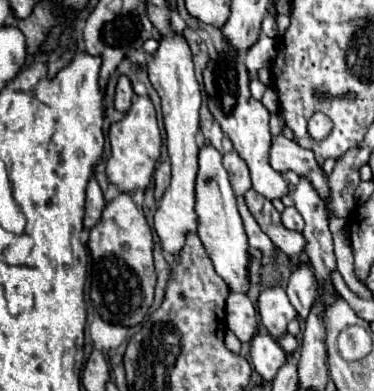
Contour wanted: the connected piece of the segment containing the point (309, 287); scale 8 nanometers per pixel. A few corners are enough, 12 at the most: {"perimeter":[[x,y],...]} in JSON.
{"perimeter":[[307,262],[293,270],[287,296],[299,316],[317,298],[317,280]]}

